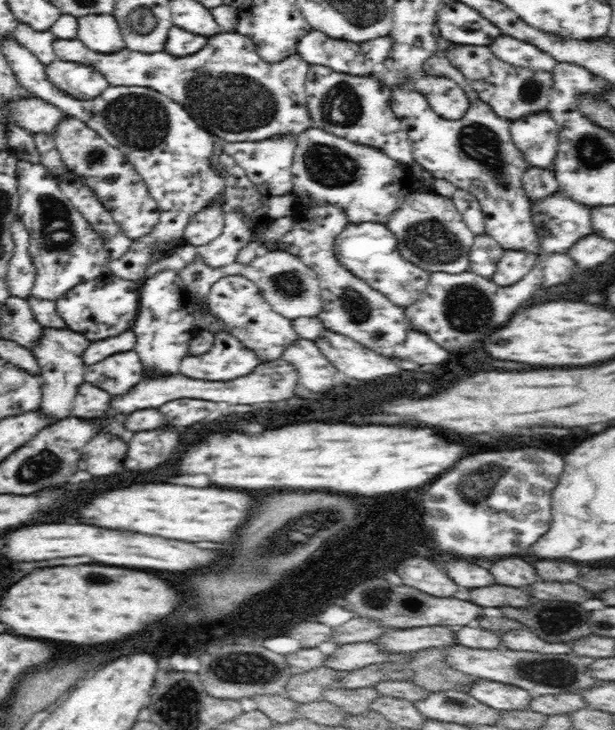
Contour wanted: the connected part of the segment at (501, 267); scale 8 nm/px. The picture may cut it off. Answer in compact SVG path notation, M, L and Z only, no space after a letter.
M505 250L496 266L492 280L498 286L512 286L532 270L537 255L520 250Z

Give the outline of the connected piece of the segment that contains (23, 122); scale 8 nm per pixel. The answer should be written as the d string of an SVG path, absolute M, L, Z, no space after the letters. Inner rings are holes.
M37 98L17 99L7 103L7 108L10 111L8 124L18 125L31 133L41 132L51 136L56 132L56 126L67 116L56 106Z

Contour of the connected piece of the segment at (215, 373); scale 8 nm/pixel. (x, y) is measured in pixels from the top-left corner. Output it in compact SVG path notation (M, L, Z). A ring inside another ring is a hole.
M224 330L215 333L214 344L208 352L184 357L180 373L194 380L227 381L250 374L261 363L253 350Z

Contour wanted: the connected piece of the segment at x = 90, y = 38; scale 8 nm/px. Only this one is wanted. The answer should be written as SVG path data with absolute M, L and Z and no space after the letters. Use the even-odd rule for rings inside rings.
M90 14L78 19L78 39L90 50L96 52L116 52L124 48L124 37L120 32L118 21L111 14Z

